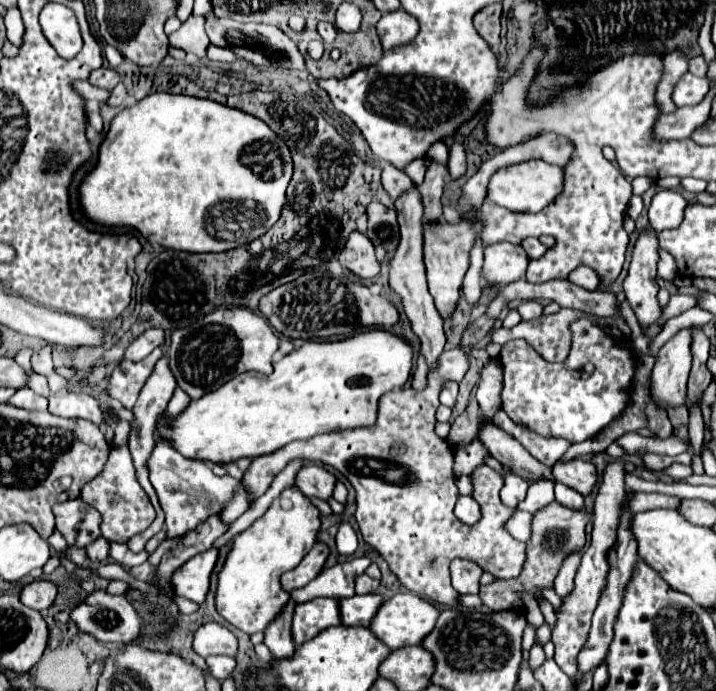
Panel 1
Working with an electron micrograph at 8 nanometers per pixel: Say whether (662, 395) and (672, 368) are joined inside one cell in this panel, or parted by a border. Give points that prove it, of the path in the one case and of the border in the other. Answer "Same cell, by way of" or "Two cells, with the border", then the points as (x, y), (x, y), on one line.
Same cell, by way of (665, 390)

